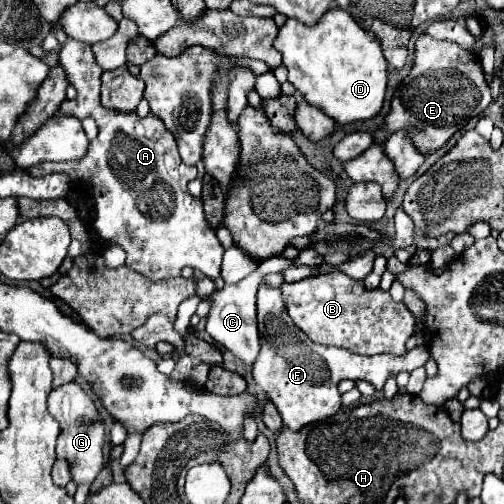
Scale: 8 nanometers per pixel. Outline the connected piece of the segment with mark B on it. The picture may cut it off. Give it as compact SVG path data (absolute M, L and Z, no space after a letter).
M343 271L313 275L297 283L283 283L279 289L289 317L315 343L337 345L359 355L403 355L407 351L405 343L413 335L415 315L405 307L405 303L395 303L389 291L379 287L365 289L363 281L351 279Z

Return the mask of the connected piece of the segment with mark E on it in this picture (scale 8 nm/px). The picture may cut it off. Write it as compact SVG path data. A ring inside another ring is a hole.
M423 33L415 43L415 65L403 79L401 89L393 95L391 113L387 115L381 131L375 133L375 141L383 143L391 133L407 129L419 151L431 153L443 147L471 117L479 115L491 99L481 61L473 51Z

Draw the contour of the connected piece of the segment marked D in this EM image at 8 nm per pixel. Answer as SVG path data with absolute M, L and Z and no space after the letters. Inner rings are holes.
M329 9L329 13L325 13L323 19L319 19L319 23L315 23L313 27L307 27L297 19L287 19L287 23L279 29L279 35L273 45L277 51L281 51L283 65L289 71L289 81L297 87L303 99L309 105L319 107L325 115L333 117L339 125L367 121L381 113L387 91L387 75L389 75L387 59L379 49L379 41L375 41L371 33L359 27L353 21L353 17L347 15L343 9Z

